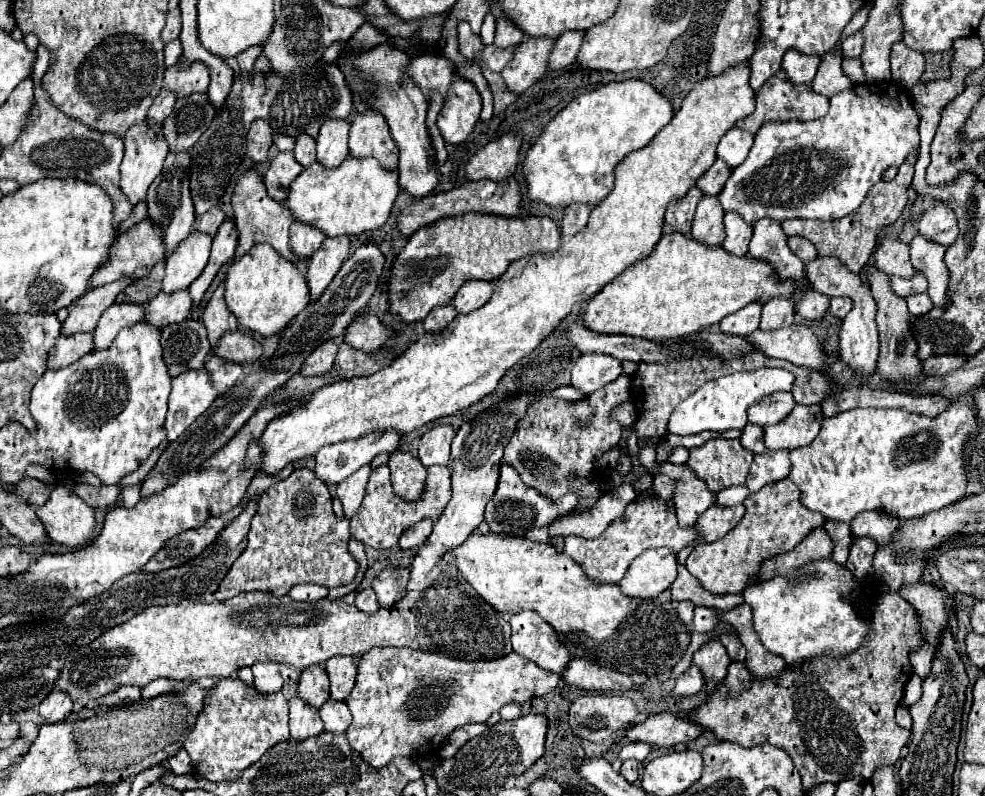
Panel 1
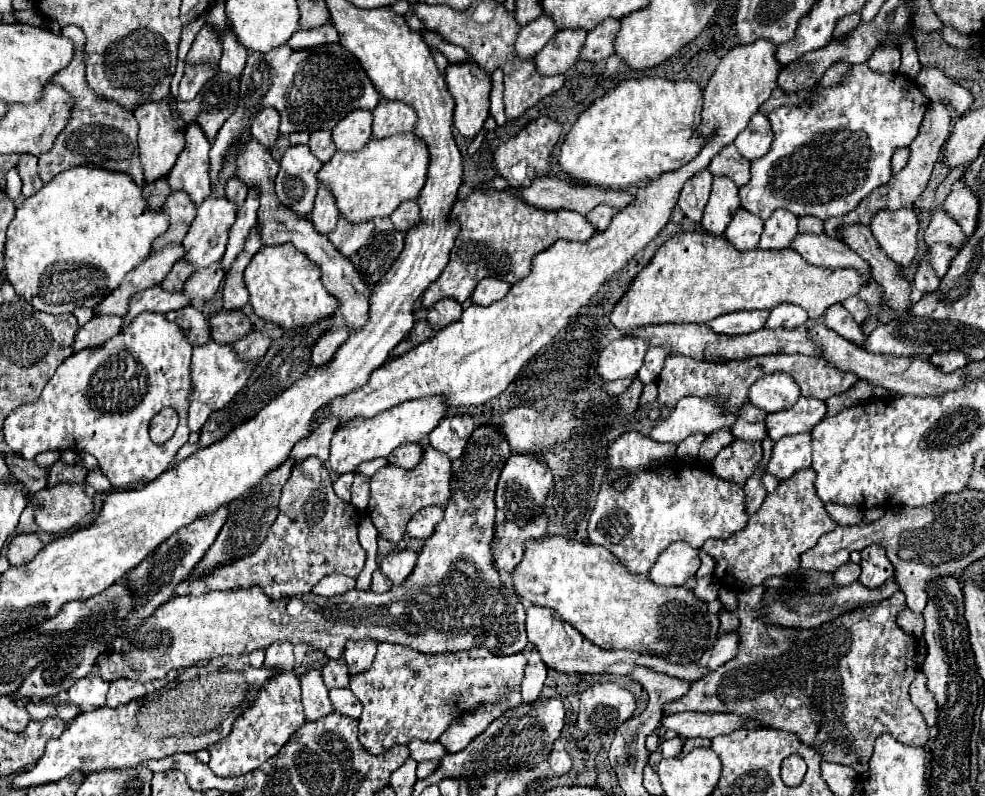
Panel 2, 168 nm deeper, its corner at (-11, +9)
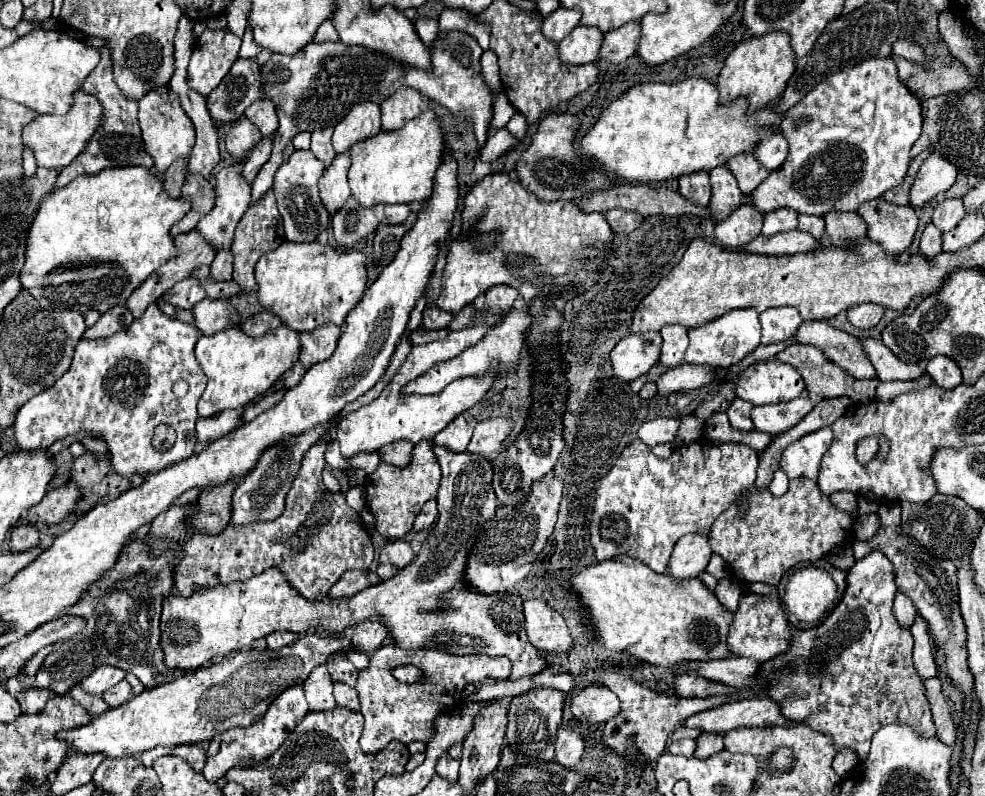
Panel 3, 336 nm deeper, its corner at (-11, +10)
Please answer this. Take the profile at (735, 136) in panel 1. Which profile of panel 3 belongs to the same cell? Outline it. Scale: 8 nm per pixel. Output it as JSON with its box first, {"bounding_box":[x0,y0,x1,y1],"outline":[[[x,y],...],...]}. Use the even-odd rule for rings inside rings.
{"bounding_box":[755,130,789,170],"outline":[[[767,130],[763,134],[763,140],[755,150],[755,158],[769,170],[779,170],[779,166],[783,166],[783,162],[787,160],[787,154],[789,154],[789,146],[785,136],[773,130]]]}

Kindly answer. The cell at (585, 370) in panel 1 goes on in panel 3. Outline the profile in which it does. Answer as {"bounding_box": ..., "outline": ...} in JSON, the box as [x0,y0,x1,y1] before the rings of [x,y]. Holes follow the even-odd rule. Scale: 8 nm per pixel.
{"bounding_box":[611,334,661,382],"outline":[[[629,334],[611,350],[611,364],[615,376],[625,382],[631,382],[643,374],[647,374],[657,362],[661,354],[661,334]]]}

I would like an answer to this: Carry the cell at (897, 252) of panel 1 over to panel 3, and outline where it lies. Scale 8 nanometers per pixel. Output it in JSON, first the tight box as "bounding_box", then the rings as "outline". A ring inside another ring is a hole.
{"bounding_box":[857,198,917,254],"outline":[[[883,198],[863,202],[857,214],[867,224],[867,236],[881,244],[887,254],[903,254],[917,230],[917,212],[911,206],[885,202]]]}

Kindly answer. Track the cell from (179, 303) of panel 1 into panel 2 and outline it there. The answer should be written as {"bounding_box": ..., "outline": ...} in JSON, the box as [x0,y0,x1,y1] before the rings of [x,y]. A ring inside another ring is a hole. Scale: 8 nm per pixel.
{"bounding_box":[181,263,225,301],"outline":[[[215,263],[211,267],[205,267],[205,269],[199,269],[195,271],[183,285],[181,293],[189,295],[189,299],[203,299],[203,301],[209,301],[219,285],[221,285],[221,279],[223,279],[225,271],[221,269],[221,263]]]}

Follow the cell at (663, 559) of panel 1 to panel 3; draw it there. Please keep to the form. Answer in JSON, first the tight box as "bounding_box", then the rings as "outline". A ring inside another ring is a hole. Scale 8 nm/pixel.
{"bounding_box":[667,532,713,580],"outline":[[[709,532],[707,534],[687,534],[677,540],[667,572],[677,580],[695,578],[705,572],[711,560],[711,554],[713,550],[709,546]]]}

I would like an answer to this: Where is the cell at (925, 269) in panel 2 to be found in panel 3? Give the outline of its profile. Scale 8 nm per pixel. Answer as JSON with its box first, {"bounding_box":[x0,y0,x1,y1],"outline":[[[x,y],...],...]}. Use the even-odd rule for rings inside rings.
{"bounding_box":[921,224,943,258],"outline":[[[927,224],[927,228],[925,228],[923,234],[921,234],[921,252],[923,252],[923,256],[933,258],[933,256],[937,256],[939,252],[943,252],[943,250],[941,250],[941,244],[943,244],[941,234],[943,234],[943,232],[937,230],[937,226]]]}

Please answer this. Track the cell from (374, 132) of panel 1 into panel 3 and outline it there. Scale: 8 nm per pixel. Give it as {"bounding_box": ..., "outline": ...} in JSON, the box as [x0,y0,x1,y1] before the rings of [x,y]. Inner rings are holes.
{"bounding_box":[381,86,425,130],"outline":[[[401,86],[391,98],[381,104],[383,130],[397,130],[421,114],[425,108],[423,94],[415,88]]]}

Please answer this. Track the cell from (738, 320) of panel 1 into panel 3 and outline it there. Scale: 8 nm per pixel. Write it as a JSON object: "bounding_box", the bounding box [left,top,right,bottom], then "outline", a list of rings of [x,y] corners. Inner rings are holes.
{"bounding_box":[685,310,761,366],"outline":[[[731,310],[729,314],[723,314],[717,320],[711,320],[703,326],[689,328],[689,348],[685,352],[687,364],[699,364],[699,366],[733,366],[747,358],[755,346],[761,342],[761,326],[757,318],[757,310]]]}

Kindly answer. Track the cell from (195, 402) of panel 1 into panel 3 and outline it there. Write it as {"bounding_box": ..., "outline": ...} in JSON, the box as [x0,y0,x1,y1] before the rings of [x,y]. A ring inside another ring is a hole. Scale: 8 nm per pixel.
{"bounding_box":[195,324,299,418],"outline":[[[281,324],[277,330],[267,332],[259,338],[251,338],[245,336],[243,330],[239,326],[235,328],[227,328],[223,332],[217,332],[213,336],[201,336],[197,346],[195,346],[195,356],[199,366],[203,368],[205,376],[209,378],[207,388],[199,400],[199,416],[207,418],[207,416],[215,416],[227,408],[241,408],[247,402],[251,402],[255,396],[263,394],[267,388],[271,388],[289,368],[293,368],[293,364],[299,360],[299,334],[295,330],[289,330],[285,324]]]}

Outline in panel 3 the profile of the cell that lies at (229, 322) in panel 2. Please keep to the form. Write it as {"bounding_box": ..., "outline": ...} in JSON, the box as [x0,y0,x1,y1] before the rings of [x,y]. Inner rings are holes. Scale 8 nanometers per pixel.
{"bounding_box":[191,298,241,336],"outline":[[[205,298],[205,300],[197,302],[191,312],[195,318],[195,326],[205,336],[211,336],[211,334],[221,332],[231,326],[237,326],[241,322],[239,312],[227,300]]]}

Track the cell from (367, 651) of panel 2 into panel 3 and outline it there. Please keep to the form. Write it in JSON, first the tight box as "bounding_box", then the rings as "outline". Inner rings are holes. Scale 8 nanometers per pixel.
{"bounding_box":[345,620,389,654],"outline":[[[367,620],[363,624],[355,624],[355,626],[347,628],[345,634],[357,650],[361,650],[365,654],[373,654],[383,644],[389,630],[383,620]]]}

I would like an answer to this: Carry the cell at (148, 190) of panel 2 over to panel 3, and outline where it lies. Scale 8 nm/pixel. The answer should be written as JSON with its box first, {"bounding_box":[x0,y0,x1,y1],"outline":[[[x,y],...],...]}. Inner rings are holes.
{"bounding_box":[163,158,189,198],"outline":[[[177,158],[165,172],[163,176],[163,184],[165,184],[165,190],[171,198],[179,198],[181,196],[181,188],[183,188],[183,182],[185,182],[185,174],[187,174],[187,162],[189,158]]]}

